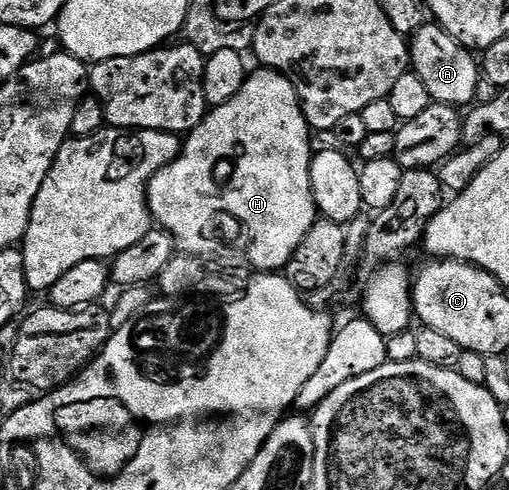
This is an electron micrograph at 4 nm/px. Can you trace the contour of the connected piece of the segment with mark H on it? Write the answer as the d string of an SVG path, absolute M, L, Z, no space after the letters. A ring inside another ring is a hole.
M260 67L259 72L252 71L248 75L245 86L241 86L241 90L237 90L237 94L233 94L233 98L229 102L225 102L221 106L211 108L207 115L203 117L201 123L195 127L192 132L186 133L185 139L182 141L179 156L173 161L166 164L155 177L151 179L147 187L147 206L151 211L152 221L162 231L170 232L176 241L191 240L195 236L195 232L211 232L215 227L231 228L234 224L240 224L243 227L243 240L247 245L242 245L242 260L238 263L240 270L247 276L244 279L244 286L241 295L245 298L251 296L251 288L254 284L260 284L262 280L266 282L275 282L278 275L275 272L286 269L287 264L293 258L293 254L297 250L297 246L301 246L301 242L305 242L305 234L309 234L311 227L315 225L317 219L317 209L315 207L315 199L313 198L313 190L311 189L311 157L313 155L313 147L311 148L311 140L309 129L307 127L307 119L303 113L303 107L299 105L299 95L295 93L295 87L289 82L289 78L285 78L280 72L275 72L272 68ZM219 164L228 164L231 167L231 177L228 178L227 184L222 184L215 177L215 171L218 170Z

